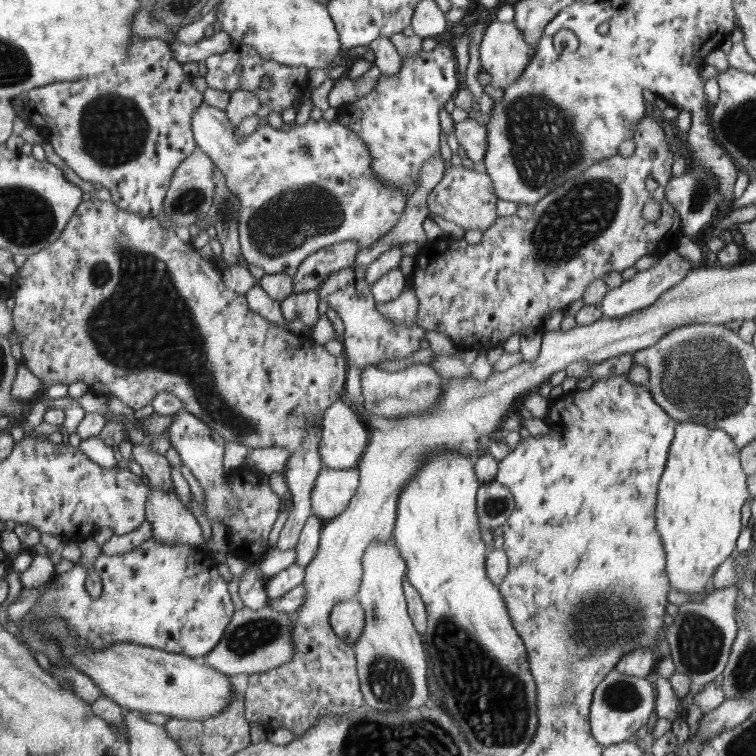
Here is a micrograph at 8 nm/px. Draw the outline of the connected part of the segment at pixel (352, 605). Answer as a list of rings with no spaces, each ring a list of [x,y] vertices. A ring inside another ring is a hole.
[[[357,599],[338,601],[331,614],[331,624],[338,638],[354,646],[354,643],[358,642],[358,637],[365,632],[365,609]]]

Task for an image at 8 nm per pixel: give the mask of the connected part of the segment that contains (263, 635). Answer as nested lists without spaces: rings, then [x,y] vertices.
[[[268,605],[258,610],[242,607],[233,614],[233,621],[218,641],[217,648],[204,655],[201,661],[227,675],[251,675],[278,668],[290,662],[294,656],[294,624],[294,615],[278,611],[273,606]]]

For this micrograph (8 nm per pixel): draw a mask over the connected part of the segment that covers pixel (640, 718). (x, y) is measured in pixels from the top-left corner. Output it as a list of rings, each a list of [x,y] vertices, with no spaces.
[[[616,668],[604,677],[593,694],[589,713],[591,732],[602,746],[618,745],[638,732],[648,722],[650,712],[655,710],[655,688],[642,677],[622,674]]]

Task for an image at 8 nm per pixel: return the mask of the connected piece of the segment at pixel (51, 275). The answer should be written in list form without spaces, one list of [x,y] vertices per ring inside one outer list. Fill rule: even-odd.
[[[91,198],[82,202],[81,206],[70,218],[69,224],[53,245],[48,246],[41,252],[28,255],[26,263],[19,269],[16,275],[16,290],[12,296],[16,301],[14,306],[14,328],[16,332],[22,332],[24,340],[21,342],[21,350],[24,365],[42,379],[44,388],[52,384],[62,382],[66,385],[74,382],[84,382],[93,394],[118,398],[132,409],[139,410],[146,404],[151,404],[158,393],[170,391],[175,394],[183,404],[183,407],[201,418],[205,423],[209,423],[215,434],[225,438],[228,442],[236,442],[246,445],[248,448],[264,447],[288,447],[290,455],[297,452],[302,444],[305,444],[306,437],[309,436],[310,429],[321,424],[325,418],[326,409],[333,405],[342,388],[344,388],[344,378],[346,378],[346,362],[343,356],[330,356],[322,344],[310,342],[306,346],[304,356],[306,358],[296,358],[296,350],[300,348],[300,338],[296,332],[292,332],[292,344],[290,344],[290,333],[280,325],[274,326],[262,318],[260,314],[252,312],[246,303],[244,296],[238,296],[236,291],[226,288],[223,280],[220,280],[220,272],[204,260],[196,250],[192,250],[184,240],[180,240],[176,234],[172,234],[170,228],[162,230],[158,220],[151,217],[142,217],[139,214],[128,212],[116,203],[102,201]],[[292,352],[292,358],[264,358],[264,356],[274,356],[274,354],[286,354]]]

